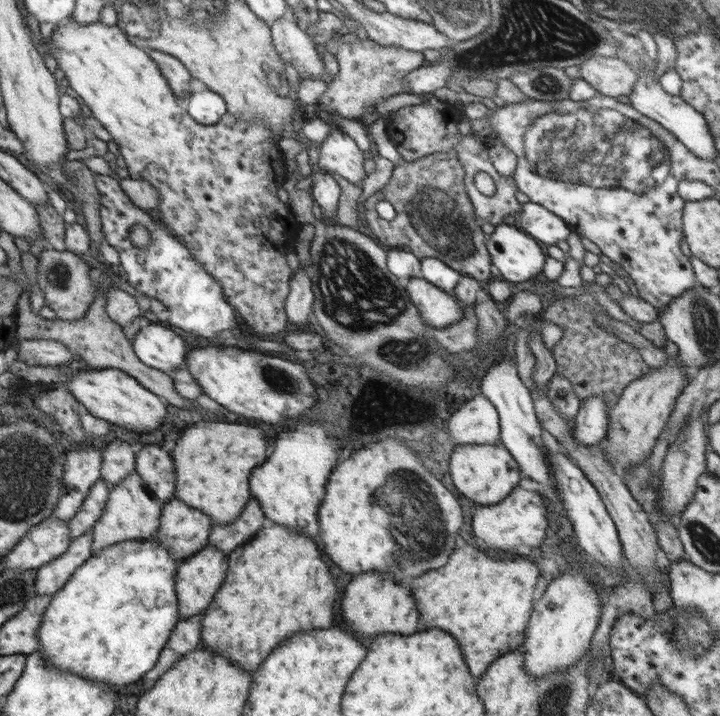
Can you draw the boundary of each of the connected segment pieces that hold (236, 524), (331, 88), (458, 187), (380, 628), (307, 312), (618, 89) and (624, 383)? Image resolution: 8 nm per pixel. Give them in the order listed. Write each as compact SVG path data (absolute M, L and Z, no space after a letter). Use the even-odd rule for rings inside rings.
M256 497L245 506L241 516L230 525L214 525L210 530L209 544L227 555L237 546L250 541L267 524L265 511Z
M338 37L330 39L325 45L326 51L337 59L339 72L327 84L327 91L318 99L320 109L335 110L344 118L358 120L366 106L375 106L379 102L400 94L410 93L405 76L422 66L425 58L420 52L408 51L402 47L381 46L371 38L354 43L344 43Z
M455 150L439 151L416 161L404 161L395 165L389 183L364 202L366 218L364 227L368 224L365 228L370 228L375 233L380 246L404 248L407 252L413 252L418 260L438 258L462 276L471 277L481 283L493 278L493 260L485 246L487 236L480 229L481 221L477 219L476 208L468 195L464 166L455 157L456 154ZM380 200L388 200L394 207L396 216L393 220L388 221L379 216L376 204Z
M360 574L344 590L342 618L346 626L358 634L414 634L420 630L418 620L421 613L416 608L416 600L408 583L402 584L386 574Z
M300 267L298 276L293 278L290 284L292 290L286 300L289 323L293 323L300 329L308 328L310 317L313 315L314 293L311 289L311 280L308 269Z
M597 56L579 66L579 77L598 93L615 98L632 93L637 74L621 59Z
M586 292L578 297L561 297L551 301L545 305L541 314L541 322L558 324L565 331L563 339L551 351L557 362L556 373L571 380L570 384L580 402L586 400L590 394L596 394L596 388L600 388L600 394L610 392L616 402L620 394L623 394L622 388L628 388L638 377L645 376L652 370L644 363L633 345L622 341L612 332L606 332L605 328L598 324L598 315L610 316L596 299Z

